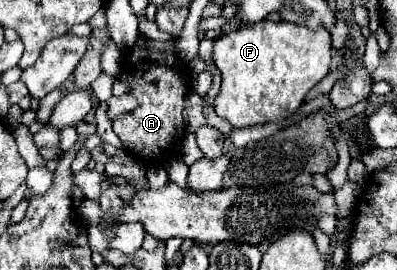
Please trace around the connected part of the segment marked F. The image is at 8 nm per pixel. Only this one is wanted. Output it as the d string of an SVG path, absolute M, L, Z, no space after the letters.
M260 21L250 27L224 33L214 41L212 57L222 73L220 93L214 103L216 115L232 127L280 123L294 115L308 91L330 71L332 39L326 29L308 29L294 23Z

